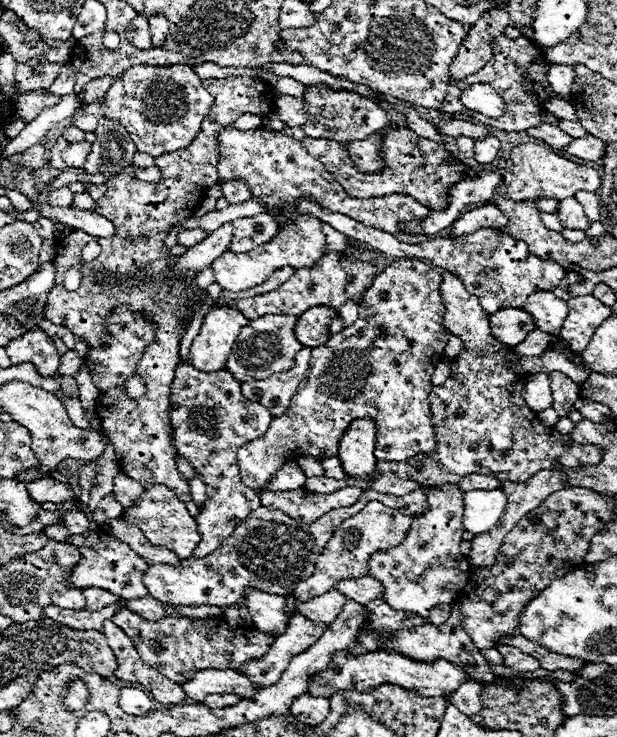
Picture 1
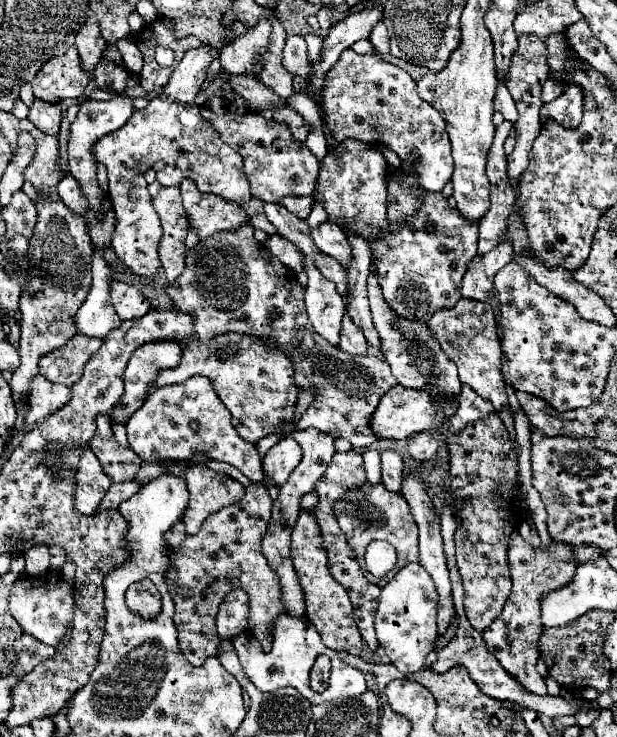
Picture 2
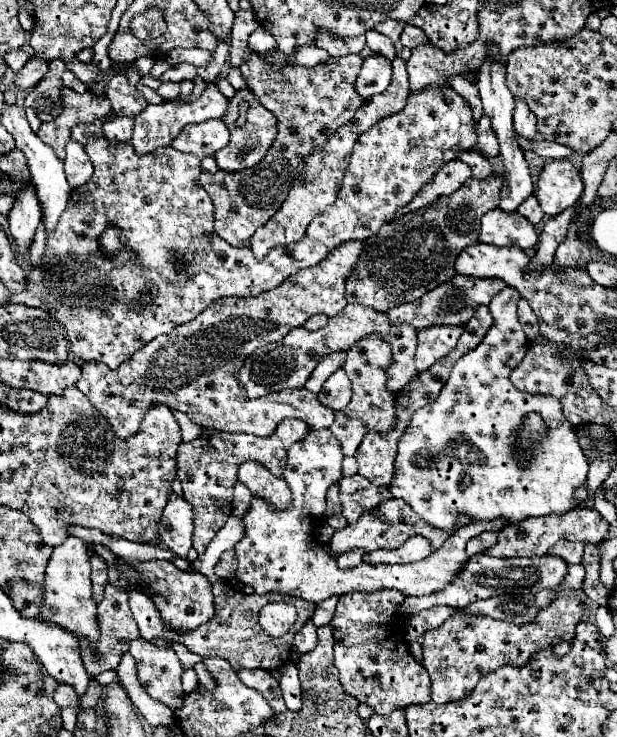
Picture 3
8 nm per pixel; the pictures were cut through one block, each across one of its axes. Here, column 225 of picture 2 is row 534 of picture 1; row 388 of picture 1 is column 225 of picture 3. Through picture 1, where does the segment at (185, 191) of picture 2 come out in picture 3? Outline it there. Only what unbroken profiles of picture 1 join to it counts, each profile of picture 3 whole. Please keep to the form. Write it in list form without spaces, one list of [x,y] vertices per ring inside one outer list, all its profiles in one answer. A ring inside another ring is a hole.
[[[250,50],[250,58],[240,64],[242,78],[248,84],[248,90],[258,98],[266,110],[276,118],[276,140],[262,158],[252,168],[240,172],[218,170],[216,174],[200,172],[198,184],[210,194],[214,204],[214,230],[234,248],[248,248],[250,238],[256,228],[268,222],[274,212],[286,200],[294,176],[302,172],[302,158],[320,146],[338,130],[352,120],[354,112],[364,104],[364,98],[354,94],[354,80],[358,76],[358,66],[362,66],[360,54],[346,54],[342,58],[328,58],[318,66],[272,66],[260,52]]]

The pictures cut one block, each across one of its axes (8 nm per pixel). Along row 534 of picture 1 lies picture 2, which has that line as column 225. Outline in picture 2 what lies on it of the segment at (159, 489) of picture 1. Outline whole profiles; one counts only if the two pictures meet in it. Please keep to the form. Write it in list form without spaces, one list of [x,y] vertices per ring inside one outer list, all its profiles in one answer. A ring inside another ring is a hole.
[[[206,44],[188,50],[160,94],[152,98],[144,110],[136,110],[134,118],[130,118],[126,126],[102,136],[94,144],[92,152],[96,160],[108,168],[108,196],[116,212],[112,248],[118,260],[134,274],[154,276],[162,266],[158,258],[162,226],[152,205],[153,198],[148,192],[148,183],[144,179],[144,172],[152,168],[154,162],[162,160],[166,164],[180,166],[184,176],[194,180],[202,192],[216,194],[242,206],[252,198],[250,184],[242,172],[242,158],[238,158],[236,150],[224,144],[218,132],[200,118],[200,110],[194,102],[202,82],[206,80],[208,66],[216,56],[218,50]]]

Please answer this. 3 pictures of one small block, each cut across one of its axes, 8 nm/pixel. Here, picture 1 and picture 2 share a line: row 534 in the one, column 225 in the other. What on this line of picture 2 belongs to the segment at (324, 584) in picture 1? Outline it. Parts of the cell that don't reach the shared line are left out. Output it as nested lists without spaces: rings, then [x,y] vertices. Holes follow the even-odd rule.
[[[226,332],[214,336],[214,340],[208,342],[192,338],[192,348],[184,346],[180,364],[170,370],[160,370],[158,378],[152,384],[152,390],[174,382],[184,382],[196,374],[210,378],[218,398],[230,410],[238,434],[246,442],[256,444],[268,434],[284,434],[282,426],[288,424],[294,416],[298,396],[294,368],[292,362],[278,350],[278,346],[274,346],[272,336],[254,338],[250,334]]]

